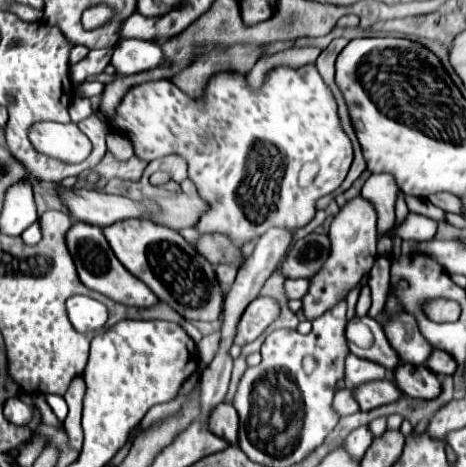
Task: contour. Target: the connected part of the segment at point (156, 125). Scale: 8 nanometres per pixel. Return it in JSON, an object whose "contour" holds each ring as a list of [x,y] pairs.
{"contour":[[[314,62],[300,66],[298,70],[288,68],[288,66],[278,66],[272,68],[266,74],[266,80],[262,82],[262,86],[258,90],[252,90],[246,84],[246,74],[238,74],[238,72],[218,72],[214,74],[206,88],[204,88],[204,96],[202,98],[190,98],[186,92],[182,92],[176,84],[166,82],[166,80],[158,80],[158,82],[146,82],[140,86],[134,86],[128,90],[128,94],[122,98],[122,102],[116,108],[116,116],[114,120],[108,122],[108,128],[112,128],[112,132],[124,134],[128,140],[132,140],[134,144],[134,152],[140,160],[144,162],[152,162],[156,158],[168,156],[168,154],[178,154],[188,162],[188,178],[194,182],[198,196],[208,204],[208,210],[202,214],[200,222],[198,222],[198,232],[222,232],[230,238],[234,238],[238,242],[238,246],[242,246],[248,240],[258,240],[268,228],[278,226],[278,228],[290,228],[290,230],[298,230],[304,224],[308,224],[314,214],[316,214],[316,200],[334,192],[342,180],[346,178],[350,164],[352,164],[352,144],[348,140],[348,136],[344,134],[344,130],[340,128],[340,120],[336,114],[336,102],[332,92],[328,90],[328,86],[324,84],[324,80],[320,78]]]}

